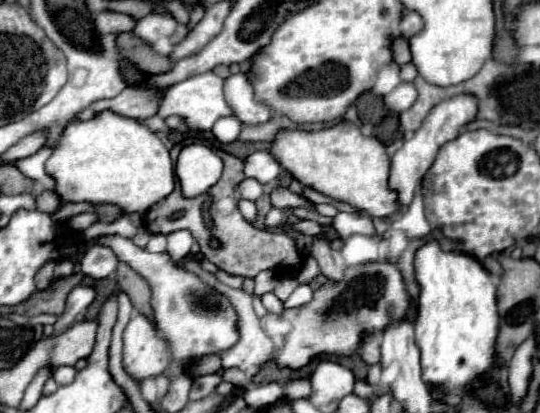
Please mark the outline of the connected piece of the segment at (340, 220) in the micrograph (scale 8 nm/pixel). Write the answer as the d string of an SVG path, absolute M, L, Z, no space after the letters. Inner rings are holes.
M338 212L334 216L334 228L340 234L342 240L346 240L350 234L366 234L366 236L374 236L374 226L372 220L366 212Z

